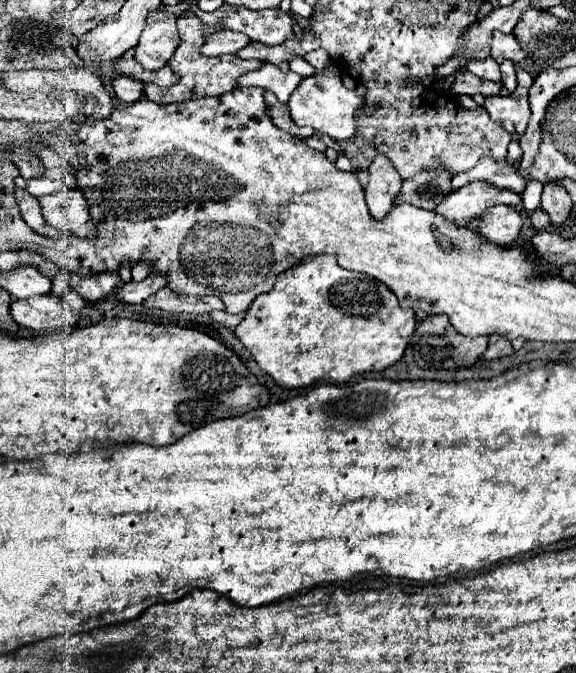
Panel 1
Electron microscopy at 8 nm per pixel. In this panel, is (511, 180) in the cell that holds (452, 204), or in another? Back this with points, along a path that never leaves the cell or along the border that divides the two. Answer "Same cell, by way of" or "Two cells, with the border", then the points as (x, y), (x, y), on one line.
Two cells, with the border (452, 191), (461, 189), (461, 187), (472, 182), (487, 182), (499, 189), (511, 190), (513, 193), (518, 193), (521, 196)

